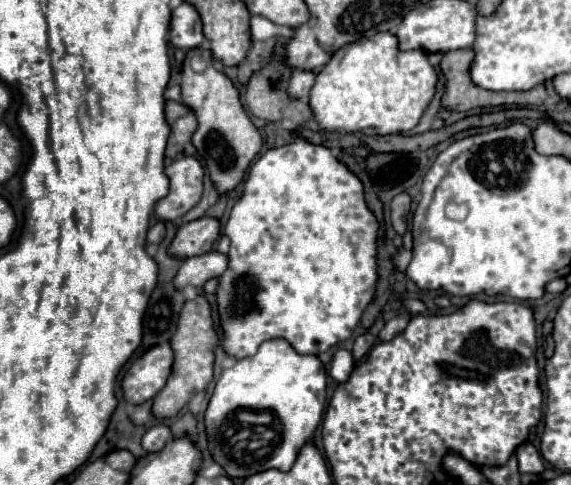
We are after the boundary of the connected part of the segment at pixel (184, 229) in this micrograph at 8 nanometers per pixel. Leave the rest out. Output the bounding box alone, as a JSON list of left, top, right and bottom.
[167,218,219,258]

